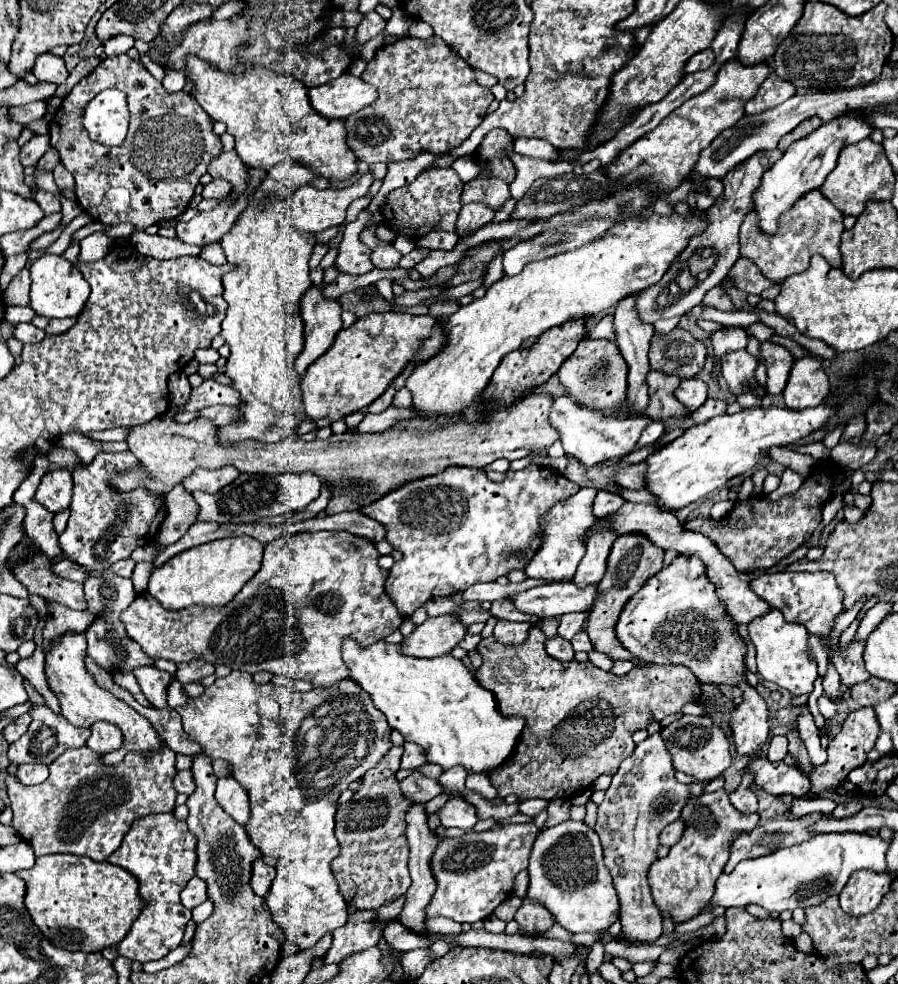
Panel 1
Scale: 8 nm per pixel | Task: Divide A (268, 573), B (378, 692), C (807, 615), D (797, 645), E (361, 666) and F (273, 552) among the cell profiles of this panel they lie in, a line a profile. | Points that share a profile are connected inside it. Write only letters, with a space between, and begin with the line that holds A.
A F
B E
C
D

